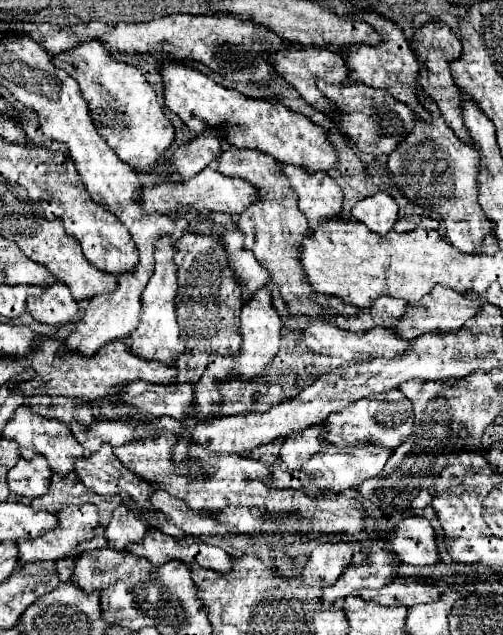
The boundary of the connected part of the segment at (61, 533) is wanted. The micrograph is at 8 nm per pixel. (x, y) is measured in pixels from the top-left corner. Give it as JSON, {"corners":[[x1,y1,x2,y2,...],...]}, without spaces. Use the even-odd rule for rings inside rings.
{"corners":[[67,505,57,511,57,525,33,541,19,541,21,561,57,561,81,541,89,541,97,527,95,505],[33,549,33,553,31,553],[23,551,29,551,23,555]]}

